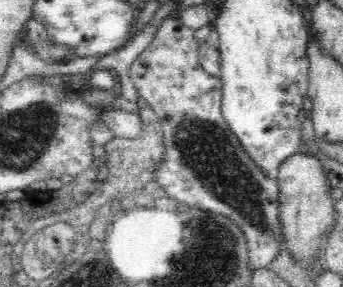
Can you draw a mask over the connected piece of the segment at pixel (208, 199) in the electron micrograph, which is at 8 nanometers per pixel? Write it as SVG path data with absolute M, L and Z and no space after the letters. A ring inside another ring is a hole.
M170 16L161 22L149 47L130 66L129 75L137 88L139 98L147 102L147 106L158 115L163 126L164 161L156 172L156 183L172 199L190 208L216 212L232 220L246 238L249 267L269 268L272 258L280 250L284 250L285 246L285 237L278 217L279 187L275 180L265 176L265 172L256 167L222 117L222 81L220 77L211 76L200 67L199 45L194 31L185 27L178 17Z

